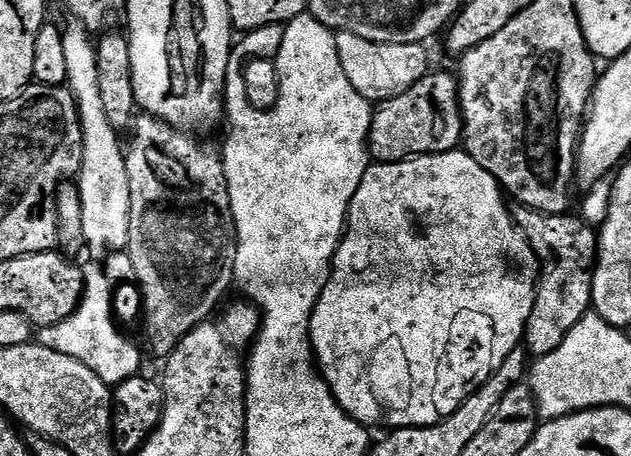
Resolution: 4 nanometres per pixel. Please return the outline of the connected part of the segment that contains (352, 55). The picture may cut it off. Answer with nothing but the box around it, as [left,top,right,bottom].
[336,32,431,102]

